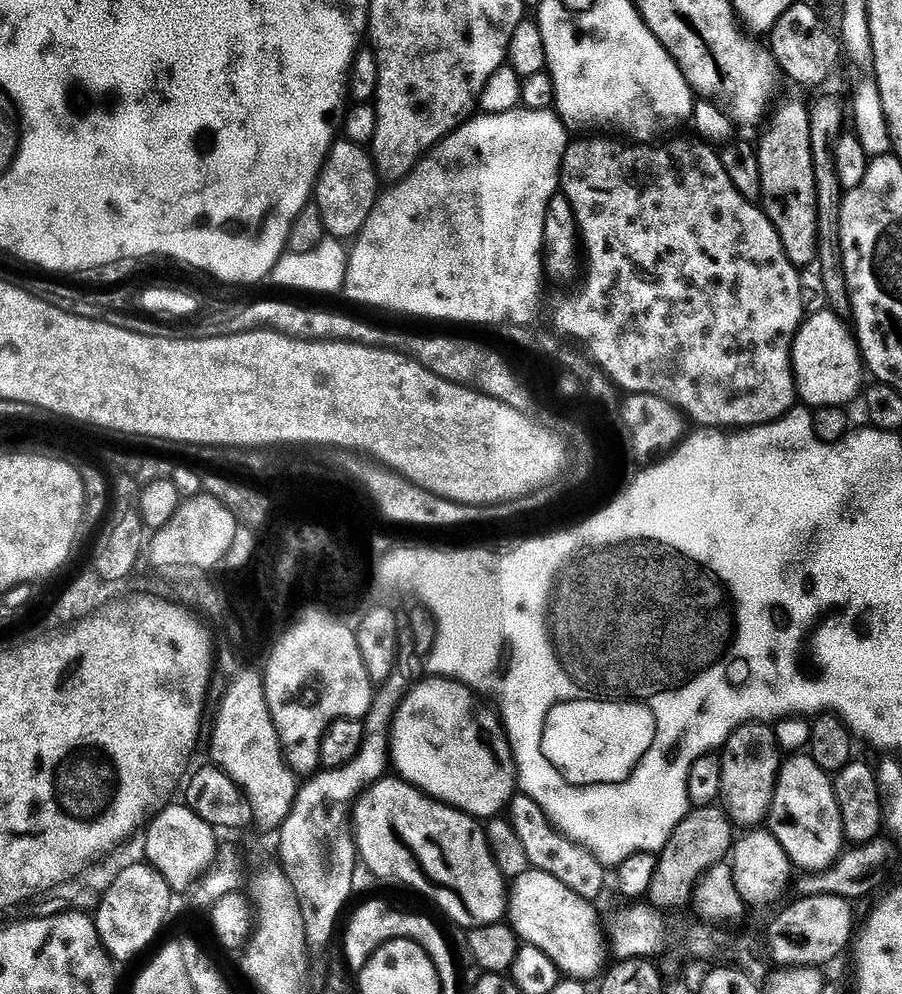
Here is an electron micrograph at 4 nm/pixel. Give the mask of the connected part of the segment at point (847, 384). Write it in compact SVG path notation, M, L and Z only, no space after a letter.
M821 310L807 317L800 329L796 332L796 340L792 344L792 373L796 376L796 390L799 399L803 401L809 409L825 408L826 406L851 405L851 400L861 395L865 387L866 365L860 354L860 346L856 342L853 329L848 328L843 319L835 316L833 312Z

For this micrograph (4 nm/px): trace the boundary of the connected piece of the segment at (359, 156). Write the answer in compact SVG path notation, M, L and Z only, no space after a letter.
M343 138L337 139L329 150L324 165L320 167L320 176L314 189L314 203L322 214L325 233L341 242L359 236L370 214L376 209L380 187L382 188L382 184L371 155L361 145L352 144Z

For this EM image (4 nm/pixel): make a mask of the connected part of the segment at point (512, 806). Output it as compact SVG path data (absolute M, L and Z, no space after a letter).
M523 794L513 795L508 802L506 818L514 826L518 839L526 849L529 869L537 872L545 872L554 878L558 878L563 884L568 884L570 890L586 898L587 900L599 901L599 896L604 892L604 883L610 880L606 873L606 866L598 862L592 852L587 852L580 844L575 844L560 829L552 825L552 820L534 802L534 798Z

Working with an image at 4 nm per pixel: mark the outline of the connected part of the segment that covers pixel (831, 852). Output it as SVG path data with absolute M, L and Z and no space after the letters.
M808 754L789 755L780 765L780 779L776 781L776 793L766 824L793 865L799 871L801 868L804 874L827 871L846 848L842 814L838 810L832 781L833 777L822 771Z

